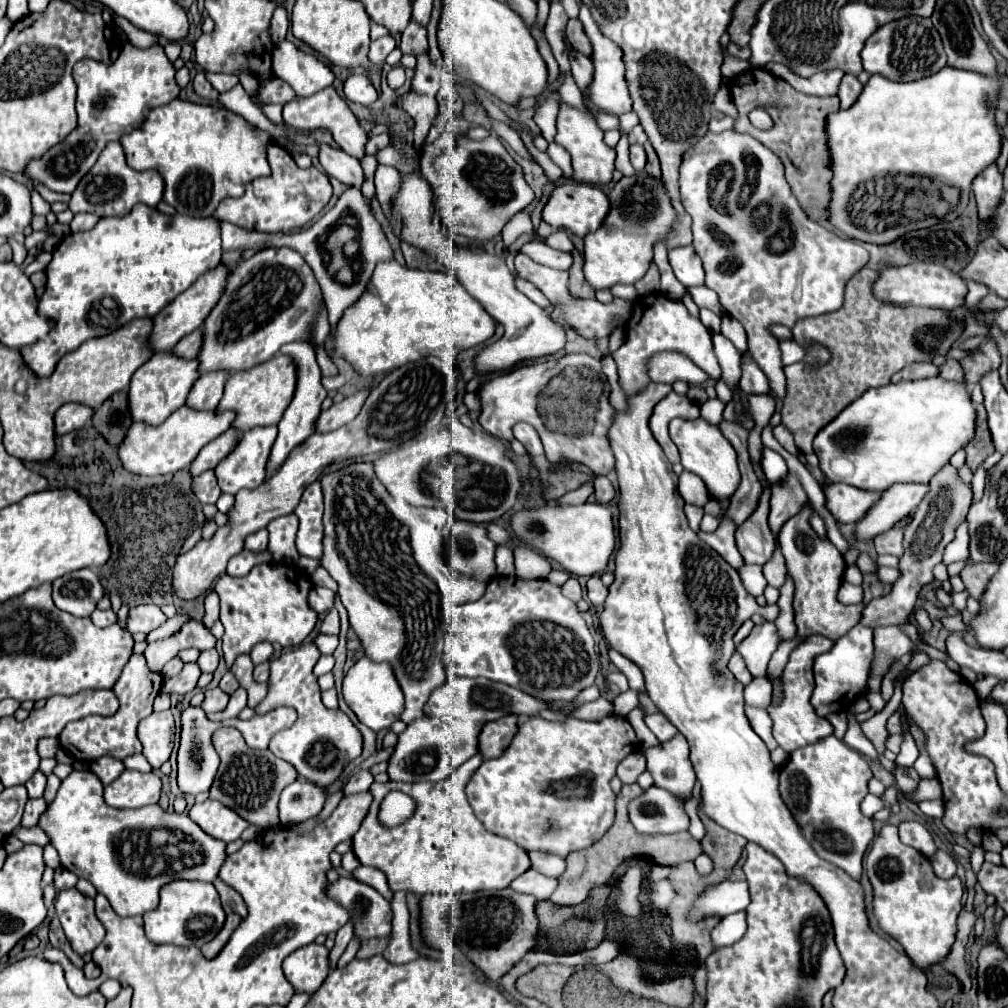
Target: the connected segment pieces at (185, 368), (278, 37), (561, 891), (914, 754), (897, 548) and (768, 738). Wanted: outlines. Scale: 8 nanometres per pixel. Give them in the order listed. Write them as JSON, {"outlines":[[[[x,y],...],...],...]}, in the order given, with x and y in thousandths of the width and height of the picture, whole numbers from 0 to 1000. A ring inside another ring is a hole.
{"outlines":[[[[155,350],[143,362],[135,366],[127,384],[127,406],[131,418],[141,418],[145,422],[159,422],[169,410],[179,406],[190,380],[198,372],[194,370],[194,356],[185,358],[173,354],[171,350]]],[[[274,7],[272,17],[270,17],[270,25],[268,25],[268,37],[272,43],[278,43],[284,37],[286,31],[286,17],[284,17],[284,9],[282,7]]],[[[633,777],[627,779],[617,779],[617,785],[611,791],[611,814],[609,818],[601,824],[601,828],[591,834],[587,840],[577,842],[577,844],[569,844],[562,850],[562,864],[554,870],[554,880],[550,882],[550,886],[546,888],[548,896],[554,898],[571,898],[577,896],[583,890],[583,884],[589,878],[601,876],[605,872],[605,868],[609,866],[609,862],[621,854],[623,850],[631,850],[631,848],[641,848],[645,850],[651,858],[667,858],[667,848],[675,850],[673,846],[673,838],[675,838],[675,830],[673,828],[653,828],[653,830],[633,830],[633,826],[627,822],[627,816],[623,813],[623,795],[627,795],[627,791],[633,791],[637,787],[637,783],[633,781]]],[[[895,697],[891,701],[891,707],[893,707],[893,717],[895,717],[895,741],[893,741],[893,747],[889,751],[889,757],[891,757],[891,761],[905,761],[905,757],[911,753],[913,747],[911,747],[911,741],[907,737],[907,731],[905,731],[903,723],[901,723],[901,717],[897,713]]],[[[899,517],[899,521],[897,523],[887,523],[887,525],[883,525],[883,527],[879,527],[879,529],[875,529],[875,531],[871,531],[869,535],[867,535],[867,541],[869,541],[869,547],[871,547],[871,551],[891,551],[891,553],[895,553],[895,549],[897,549],[897,527],[899,527],[899,523],[901,523],[901,517]]],[[[740,701],[740,711],[744,713],[746,723],[752,727],[752,731],[760,737],[762,743],[770,743],[770,735],[766,731],[766,713],[760,703],[750,703],[750,701]]]]}

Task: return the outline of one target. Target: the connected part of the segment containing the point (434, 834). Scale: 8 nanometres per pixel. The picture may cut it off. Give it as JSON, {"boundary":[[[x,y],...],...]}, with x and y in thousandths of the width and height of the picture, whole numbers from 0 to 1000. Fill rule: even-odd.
{"boundary":[[[470,749],[460,759],[456,759],[456,763],[452,763],[446,771],[442,771],[440,775],[435,775],[435,777],[409,777],[409,779],[405,779],[405,777],[383,775],[381,779],[373,779],[373,777],[367,779],[367,787],[371,793],[369,793],[367,805],[365,805],[359,820],[349,830],[349,844],[359,858],[373,860],[385,870],[385,880],[389,886],[393,886],[393,884],[407,884],[407,886],[415,886],[415,888],[441,886],[445,893],[446,887],[456,888],[456,886],[470,886],[470,884],[502,882],[508,872],[512,872],[514,868],[518,868],[526,860],[524,846],[520,842],[516,842],[510,834],[504,834],[496,828],[486,826],[472,813],[472,809],[468,807],[468,801],[462,795],[460,781],[466,775],[466,771],[470,769],[470,765],[476,761],[476,757],[478,757],[476,749]],[[387,785],[399,785],[399,787],[407,789],[413,797],[411,809],[393,820],[383,820],[375,813],[377,797]]]}

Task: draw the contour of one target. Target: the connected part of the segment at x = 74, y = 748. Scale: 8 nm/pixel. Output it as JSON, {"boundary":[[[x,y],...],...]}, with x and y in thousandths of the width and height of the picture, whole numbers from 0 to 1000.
{"boundary":[[[131,650],[127,660],[121,664],[119,674],[111,682],[117,695],[119,695],[117,707],[113,707],[109,711],[87,709],[87,711],[83,711],[79,715],[67,717],[60,727],[62,743],[67,745],[75,755],[83,755],[83,757],[95,755],[97,751],[103,751],[103,749],[123,753],[125,749],[139,747],[141,737],[135,731],[135,721],[137,721],[139,713],[143,713],[143,711],[147,711],[151,707],[151,695],[153,695],[155,688],[159,686],[159,682],[161,682],[161,672],[157,668],[151,668],[145,662],[143,650]]]}

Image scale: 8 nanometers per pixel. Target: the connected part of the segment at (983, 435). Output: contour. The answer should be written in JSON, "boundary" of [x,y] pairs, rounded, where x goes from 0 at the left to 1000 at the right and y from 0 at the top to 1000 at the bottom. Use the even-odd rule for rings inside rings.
{"boundary":[[[968,402],[968,432],[966,436],[956,443],[960,451],[960,459],[964,467],[980,453],[986,449],[986,439],[978,422],[978,408],[974,402]]]}

